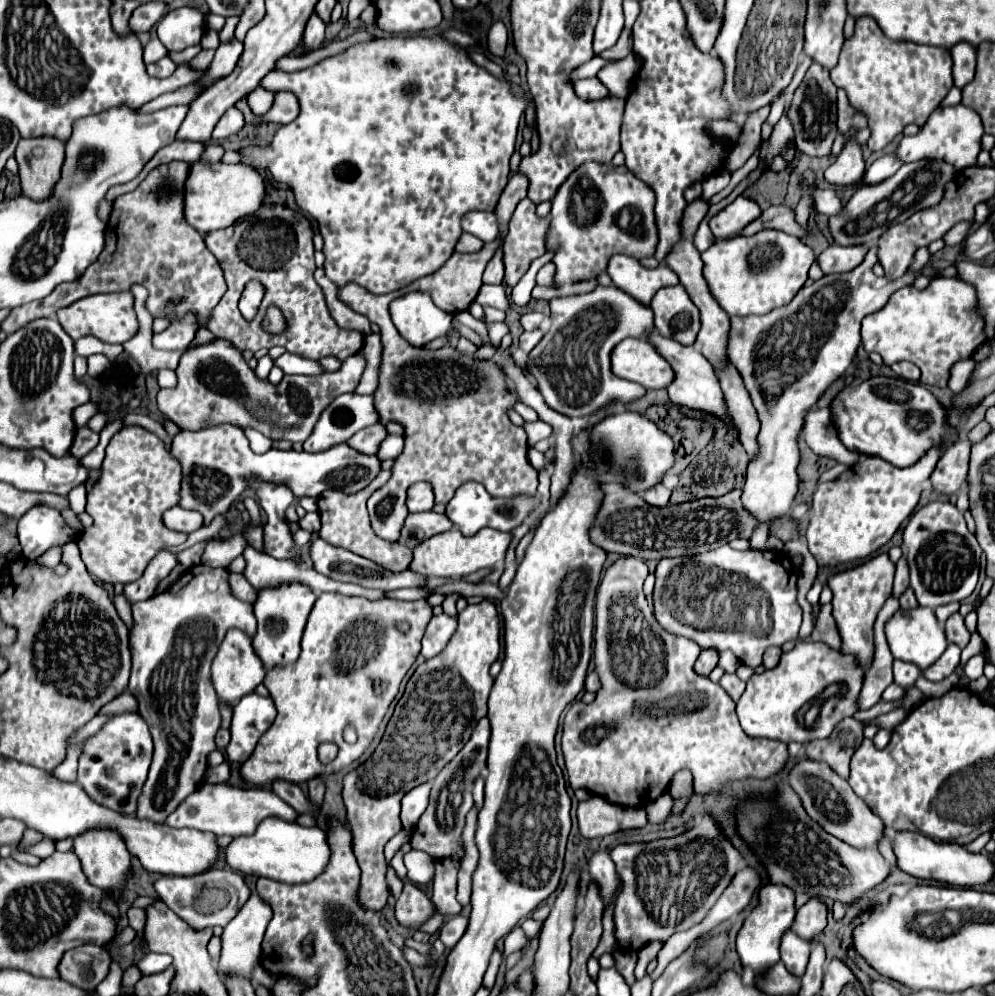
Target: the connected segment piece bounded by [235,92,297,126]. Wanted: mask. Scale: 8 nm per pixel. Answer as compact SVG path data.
M281 92L273 104L273 108L265 114L265 116L255 116L251 112L251 108L247 108L247 96L243 96L243 100L239 100L239 104L235 104L235 108L239 108L243 112L243 118L245 118L245 124L251 124L251 126L259 126L259 124L287 124L295 118L295 114L291 112L291 108L295 108L297 104L297 98L295 94L291 92Z

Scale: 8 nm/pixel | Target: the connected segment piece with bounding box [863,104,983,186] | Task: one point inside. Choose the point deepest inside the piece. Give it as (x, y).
(953, 134)

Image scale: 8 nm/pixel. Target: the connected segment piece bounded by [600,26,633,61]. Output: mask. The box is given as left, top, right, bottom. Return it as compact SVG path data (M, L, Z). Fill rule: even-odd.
M625 26L623 32L621 32L621 36L619 36L619 40L617 40L617 44L602 52L600 56L608 61L622 60L629 54L629 52L632 52L632 47L633 41L631 28Z

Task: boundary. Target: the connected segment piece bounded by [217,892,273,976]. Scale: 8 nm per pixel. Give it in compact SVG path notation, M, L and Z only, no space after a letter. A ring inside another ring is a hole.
M251 892L249 900L243 904L243 908L239 910L239 914L225 926L223 930L223 950L221 950L221 958L219 958L219 974L239 974L239 976L251 976L251 970L255 968L255 964L259 962L259 952L261 952L261 942L263 942L263 934L265 928L271 920L271 906L257 896L257 892Z

